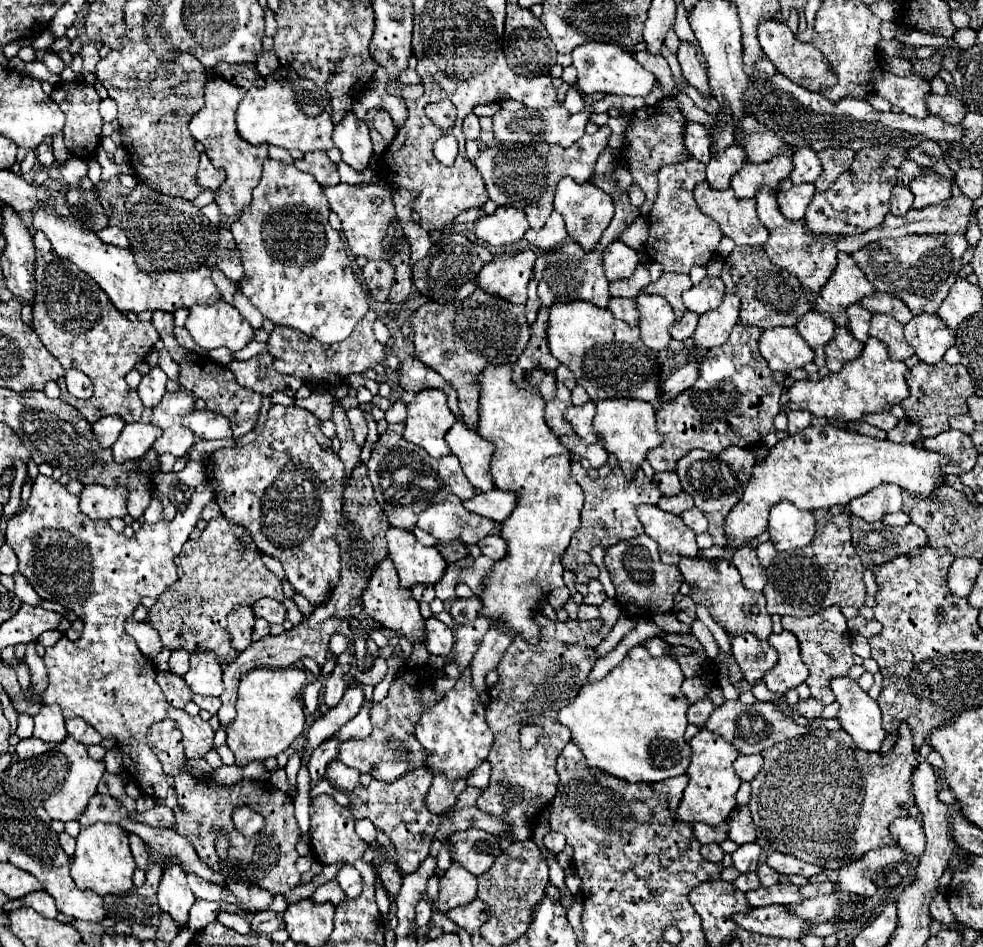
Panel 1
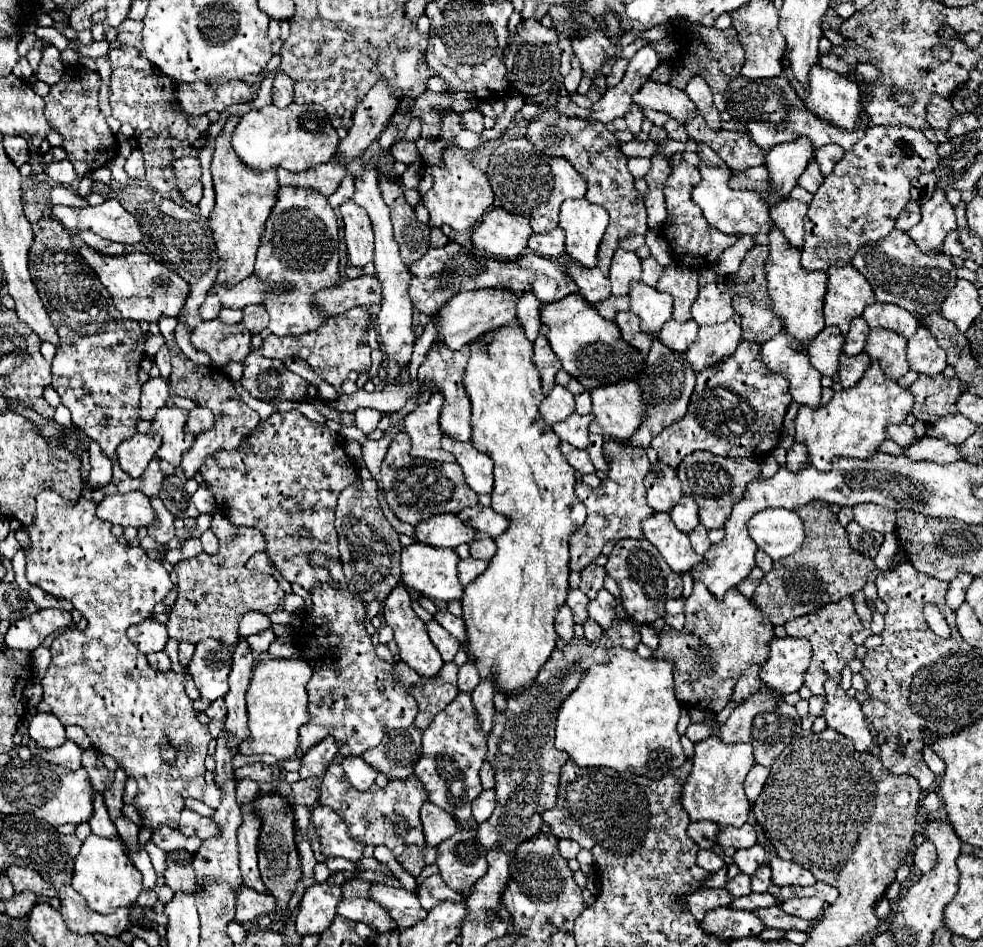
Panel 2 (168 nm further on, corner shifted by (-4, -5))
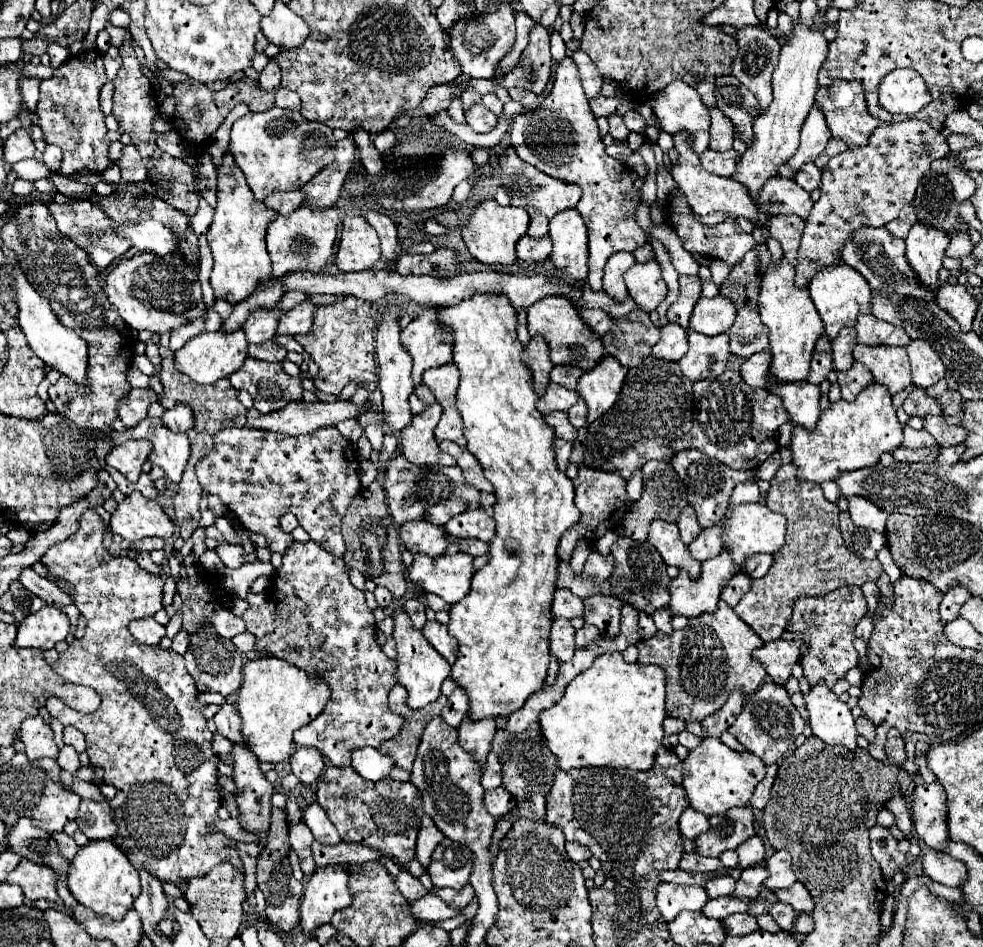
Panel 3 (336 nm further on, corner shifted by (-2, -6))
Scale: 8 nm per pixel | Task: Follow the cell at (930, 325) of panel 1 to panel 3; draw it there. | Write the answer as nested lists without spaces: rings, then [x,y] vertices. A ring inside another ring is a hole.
[[[911,340],[907,346],[907,354],[911,360],[911,376],[913,384],[921,388],[933,386],[937,380],[945,376],[943,362],[935,354],[935,350],[925,340]]]

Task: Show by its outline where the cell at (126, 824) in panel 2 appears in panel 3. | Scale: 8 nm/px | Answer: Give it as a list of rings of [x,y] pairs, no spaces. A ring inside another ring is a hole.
[[[83,800],[81,808],[77,812],[75,822],[79,828],[87,834],[89,840],[97,838],[113,838],[117,832],[117,824],[111,818],[111,806],[109,802],[93,802],[93,800]]]

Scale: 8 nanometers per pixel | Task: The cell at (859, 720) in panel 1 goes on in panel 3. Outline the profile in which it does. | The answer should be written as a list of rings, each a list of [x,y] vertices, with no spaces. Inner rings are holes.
[[[825,682],[813,686],[805,696],[809,722],[813,736],[821,738],[825,744],[843,744],[847,750],[857,748],[859,732],[855,728],[855,718],[845,702],[827,688]]]

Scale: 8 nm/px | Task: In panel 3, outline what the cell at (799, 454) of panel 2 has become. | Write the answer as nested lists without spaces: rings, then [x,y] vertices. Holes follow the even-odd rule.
[[[785,464],[771,478],[767,508],[787,518],[787,538],[779,554],[773,554],[769,572],[753,580],[751,590],[739,600],[735,612],[767,642],[781,638],[789,624],[791,610],[801,596],[825,596],[847,584],[865,584],[877,580],[883,568],[877,560],[863,560],[851,554],[839,530],[839,508],[825,500],[821,484],[795,476],[795,464]]]

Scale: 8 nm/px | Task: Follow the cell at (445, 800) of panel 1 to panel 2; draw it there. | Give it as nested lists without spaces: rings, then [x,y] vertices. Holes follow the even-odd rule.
[[[425,801],[425,805],[421,807],[421,823],[423,823],[423,833],[425,833],[425,845],[427,847],[439,845],[443,839],[451,837],[459,829],[455,819],[449,817],[449,813],[439,809],[431,801]]]

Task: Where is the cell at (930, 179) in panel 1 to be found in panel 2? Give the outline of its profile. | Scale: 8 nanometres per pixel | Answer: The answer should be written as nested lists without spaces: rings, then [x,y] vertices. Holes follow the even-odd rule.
[[[935,191],[929,201],[921,205],[921,221],[909,231],[909,237],[921,251],[941,251],[945,237],[957,229],[955,211],[947,203],[943,191]]]

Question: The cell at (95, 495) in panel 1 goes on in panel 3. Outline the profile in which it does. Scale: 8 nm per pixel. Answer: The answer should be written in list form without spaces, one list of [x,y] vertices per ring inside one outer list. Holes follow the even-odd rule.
[[[133,492],[117,504],[115,512],[111,514],[109,528],[113,534],[119,534],[131,542],[147,536],[169,538],[175,532],[175,524],[169,520],[163,508],[157,502],[147,500],[141,492]]]

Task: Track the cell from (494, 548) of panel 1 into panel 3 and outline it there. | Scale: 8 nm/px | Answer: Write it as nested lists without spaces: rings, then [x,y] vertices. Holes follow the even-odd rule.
[[[465,538],[459,542],[459,550],[467,552],[471,556],[483,556],[489,552],[489,544],[483,540],[477,540],[477,538]]]

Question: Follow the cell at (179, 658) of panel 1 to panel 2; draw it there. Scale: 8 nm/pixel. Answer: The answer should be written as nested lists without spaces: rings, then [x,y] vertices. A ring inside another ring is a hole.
[[[181,641],[181,643],[179,643],[179,663],[181,663],[183,667],[189,665],[193,653],[195,653],[195,645],[193,645],[193,643],[189,643],[189,641]]]

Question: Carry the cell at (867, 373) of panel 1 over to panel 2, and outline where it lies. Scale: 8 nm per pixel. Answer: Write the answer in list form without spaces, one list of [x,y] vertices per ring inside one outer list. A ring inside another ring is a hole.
[[[873,361],[855,387],[835,393],[833,399],[827,405],[821,405],[819,409],[799,409],[799,415],[795,419],[795,441],[807,445],[809,461],[815,469],[829,471],[833,457],[869,459],[873,453],[877,453],[881,443],[887,439],[885,429],[889,425],[905,423],[905,417],[911,413],[911,407],[913,397],[909,389],[901,387],[893,379],[887,379],[879,363]]]

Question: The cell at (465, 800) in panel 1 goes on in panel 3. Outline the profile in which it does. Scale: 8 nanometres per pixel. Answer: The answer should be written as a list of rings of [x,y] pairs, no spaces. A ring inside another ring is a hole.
[[[503,788],[495,790],[485,790],[485,808],[487,812],[497,820],[505,814],[505,810],[511,810],[511,796]]]

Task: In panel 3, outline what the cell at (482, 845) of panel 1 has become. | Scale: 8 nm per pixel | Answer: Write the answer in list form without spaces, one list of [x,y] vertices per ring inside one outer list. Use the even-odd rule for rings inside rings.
[[[445,838],[435,848],[435,856],[427,872],[431,876],[433,886],[439,886],[439,888],[449,886],[449,888],[461,890],[471,880],[473,864],[475,864],[475,856],[465,844],[451,842],[449,838]]]

